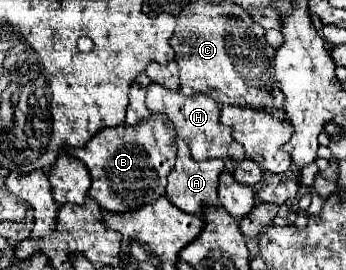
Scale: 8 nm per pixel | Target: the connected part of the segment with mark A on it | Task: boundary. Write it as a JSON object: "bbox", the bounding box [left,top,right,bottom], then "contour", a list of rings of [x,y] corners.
{"bbox":[167,137,223,215],"contour":[[[177,137],[177,163],[175,169],[171,171],[171,175],[167,177],[167,197],[169,201],[189,213],[189,215],[203,215],[205,207],[217,205],[217,183],[219,183],[219,175],[223,171],[223,161],[221,159],[209,159],[209,161],[195,161],[189,155],[189,147],[185,147],[185,143]]]}

